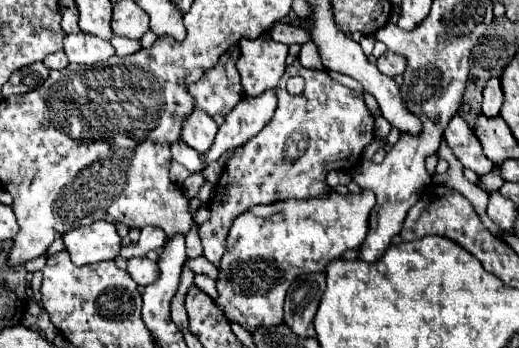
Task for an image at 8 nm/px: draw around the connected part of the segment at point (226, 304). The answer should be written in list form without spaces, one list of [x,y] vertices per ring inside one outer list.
[[[370,190],[348,196],[332,192],[328,198],[284,200],[272,206],[254,206],[248,214],[240,214],[230,228],[228,250],[220,266],[218,308],[246,330],[280,324],[284,298],[294,278],[304,272],[324,272],[328,262],[346,250],[360,248],[374,204],[376,198]]]

